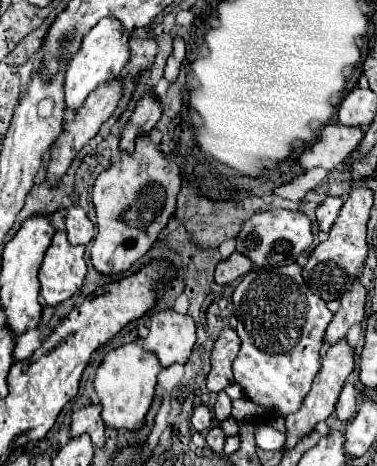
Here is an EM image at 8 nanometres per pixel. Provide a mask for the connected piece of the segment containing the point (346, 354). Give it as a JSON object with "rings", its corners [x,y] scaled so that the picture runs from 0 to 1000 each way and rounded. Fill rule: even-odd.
{"rings":[[[920,725],[899,730],[894,738],[883,738],[867,751],[867,760],[857,764],[857,777],[851,777],[851,794],[841,798],[841,807],[836,807],[836,815],[825,824],[825,837],[814,841],[798,876],[761,893],[761,953],[756,953],[751,966],[777,961],[777,953],[793,940],[804,940],[809,931],[820,931],[836,918],[841,906],[857,906],[857,901],[867,901],[883,888],[894,854],[899,854],[899,841],[905,841],[920,807],[936,798],[936,785],[942,785],[942,751],[926,742]]]}

